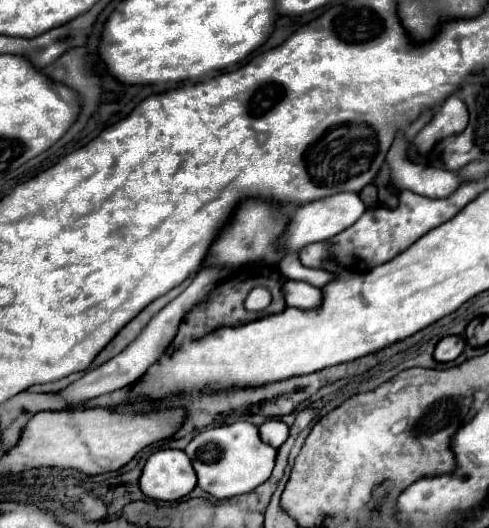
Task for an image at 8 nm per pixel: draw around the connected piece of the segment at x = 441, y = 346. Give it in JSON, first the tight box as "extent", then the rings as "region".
{"extent":[433,336,465,362],"region":[[[445,336],[435,346],[433,358],[437,362],[451,362],[451,360],[455,360],[463,352],[463,348],[465,348],[465,340],[461,336]]]}

